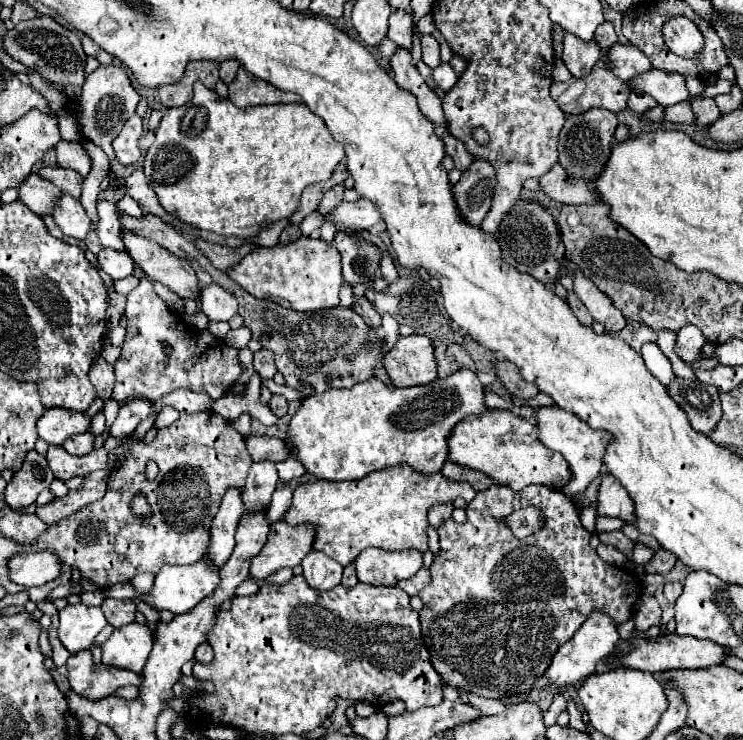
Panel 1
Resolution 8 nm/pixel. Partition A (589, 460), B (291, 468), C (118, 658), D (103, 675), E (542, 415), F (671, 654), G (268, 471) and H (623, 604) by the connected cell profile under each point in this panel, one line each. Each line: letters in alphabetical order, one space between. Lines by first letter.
A E
B
C
D
F
G
H

